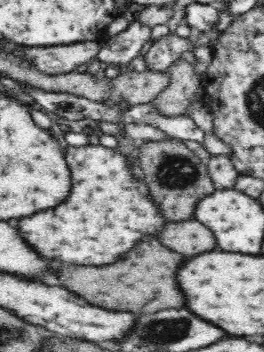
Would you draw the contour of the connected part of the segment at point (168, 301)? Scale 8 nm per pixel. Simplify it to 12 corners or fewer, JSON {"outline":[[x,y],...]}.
{"outline":[[151,238],[125,262],[61,268],[101,308],[187,306],[177,274],[189,256]]}

